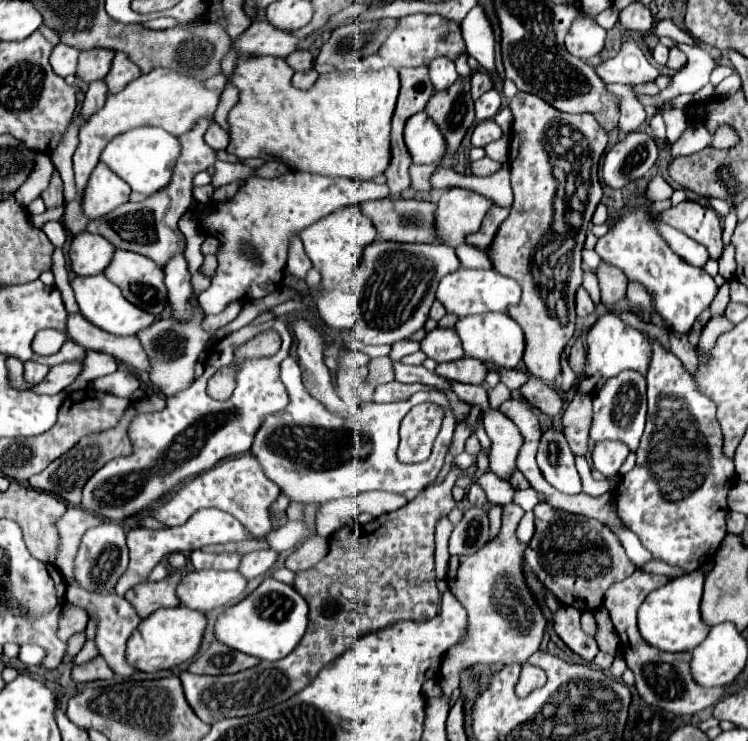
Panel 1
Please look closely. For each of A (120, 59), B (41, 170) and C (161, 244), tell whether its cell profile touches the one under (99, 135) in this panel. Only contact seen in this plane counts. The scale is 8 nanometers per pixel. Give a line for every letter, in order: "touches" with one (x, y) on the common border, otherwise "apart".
A: touches (125, 86)
B: apart
C: touches (194, 125)

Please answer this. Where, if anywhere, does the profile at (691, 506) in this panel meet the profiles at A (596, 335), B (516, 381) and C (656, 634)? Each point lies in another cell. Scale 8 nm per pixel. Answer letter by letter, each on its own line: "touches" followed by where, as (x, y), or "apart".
A: touches (650, 356)
B: apart
C: touches (693, 571)

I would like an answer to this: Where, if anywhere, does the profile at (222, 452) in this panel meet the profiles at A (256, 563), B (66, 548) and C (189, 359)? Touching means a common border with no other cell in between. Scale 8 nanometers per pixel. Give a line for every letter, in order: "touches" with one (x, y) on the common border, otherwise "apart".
A: apart
B: touches (91, 512)
C: touches (183, 389)

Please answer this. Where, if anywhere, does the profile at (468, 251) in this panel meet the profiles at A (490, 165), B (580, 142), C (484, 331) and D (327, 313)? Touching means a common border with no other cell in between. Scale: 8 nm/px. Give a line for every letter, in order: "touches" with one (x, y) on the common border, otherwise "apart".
A: apart
B: touches (489, 259)
C: apart
D: touches (457, 256)

